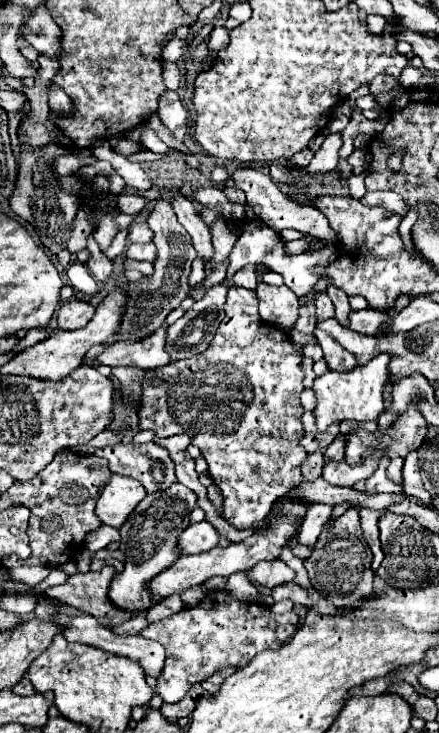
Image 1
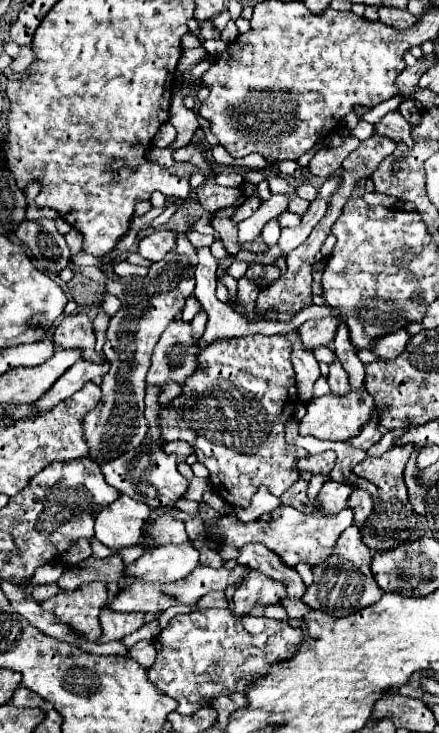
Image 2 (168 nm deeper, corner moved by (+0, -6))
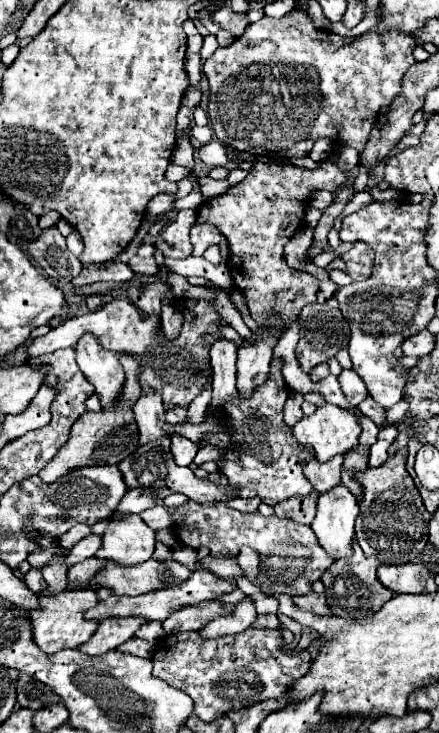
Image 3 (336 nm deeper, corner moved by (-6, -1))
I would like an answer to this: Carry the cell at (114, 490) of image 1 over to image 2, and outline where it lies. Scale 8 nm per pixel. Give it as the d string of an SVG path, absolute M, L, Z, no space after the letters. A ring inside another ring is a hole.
M120 496L96 516L96 538L110 550L136 546L150 514L144 502Z

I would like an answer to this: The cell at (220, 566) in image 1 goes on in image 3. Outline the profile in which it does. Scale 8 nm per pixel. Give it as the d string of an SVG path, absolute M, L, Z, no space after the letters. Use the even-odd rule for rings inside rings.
M196 569L192 571L192 575L182 581L182 583L176 583L172 587L164 587L164 589L158 589L158 591L152 591L152 593L146 593L146 595L136 595L136 597L120 597L120 595L110 595L106 601L98 601L96 607L88 609L84 613L86 619L108 619L108 617L128 617L128 615L142 615L150 621L164 621L174 609L182 607L182 605L194 605L194 603L200 603L204 599L218 599L220 595L224 593L230 593L232 589L236 587L236 581L234 579L222 579L214 573L210 573L208 569Z

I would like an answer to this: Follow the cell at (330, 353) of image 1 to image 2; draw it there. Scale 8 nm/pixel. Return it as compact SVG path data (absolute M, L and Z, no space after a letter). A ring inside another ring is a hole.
M336 360L334 364L330 364L330 374L328 374L328 384L330 384L330 390L336 394L336 396L346 396L350 392L350 386L346 382L346 372L342 370L342 364Z

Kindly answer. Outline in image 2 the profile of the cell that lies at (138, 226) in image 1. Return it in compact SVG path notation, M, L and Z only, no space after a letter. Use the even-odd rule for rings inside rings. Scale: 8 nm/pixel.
M160 230L160 232L152 232L150 236L142 238L140 240L140 246L138 246L138 252L152 260L152 262L158 262L162 260L170 250L176 248L176 232L172 230Z

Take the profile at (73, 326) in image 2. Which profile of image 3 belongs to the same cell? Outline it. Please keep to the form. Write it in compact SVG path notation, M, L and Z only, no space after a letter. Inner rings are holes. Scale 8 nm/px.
M88 333L80 337L74 351L78 367L84 377L96 387L102 407L112 405L124 385L124 371L118 361L118 355L108 353L108 349L104 349L94 337L88 337Z

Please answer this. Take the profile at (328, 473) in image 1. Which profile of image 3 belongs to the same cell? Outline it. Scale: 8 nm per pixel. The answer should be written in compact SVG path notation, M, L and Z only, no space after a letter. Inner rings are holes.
M336 485L318 497L318 511L312 521L312 531L332 559L352 555L356 517L358 501L344 485Z

